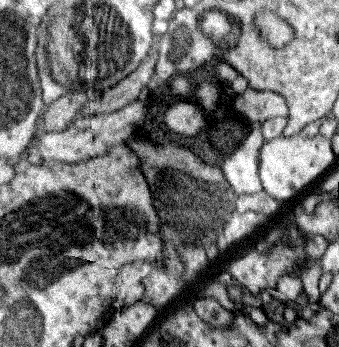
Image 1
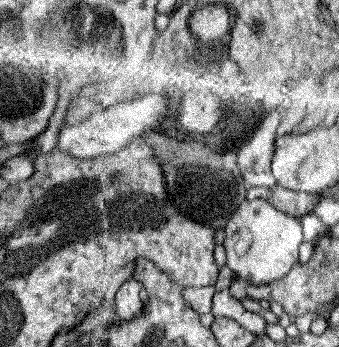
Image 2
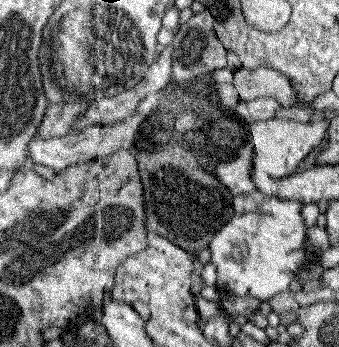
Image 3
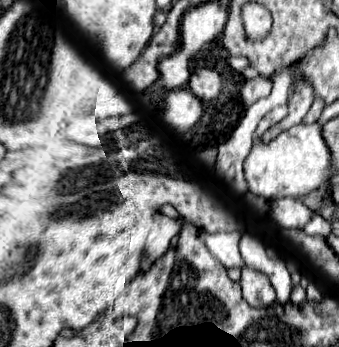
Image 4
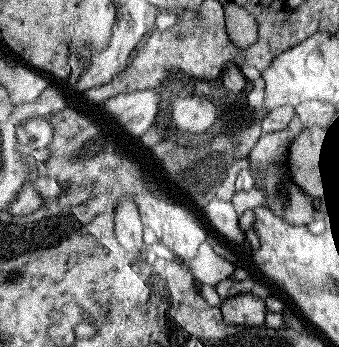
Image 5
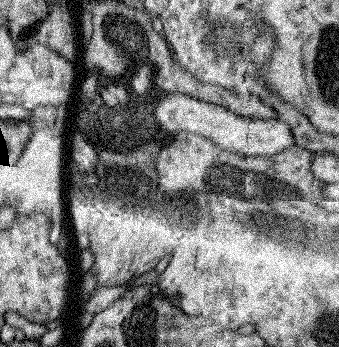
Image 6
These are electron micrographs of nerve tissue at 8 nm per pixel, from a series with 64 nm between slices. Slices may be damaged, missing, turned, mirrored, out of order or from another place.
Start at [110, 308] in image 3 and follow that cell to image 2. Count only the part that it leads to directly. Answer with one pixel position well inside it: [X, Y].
[127, 301]

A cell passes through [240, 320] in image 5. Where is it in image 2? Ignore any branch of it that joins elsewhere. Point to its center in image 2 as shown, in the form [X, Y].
[229, 334]

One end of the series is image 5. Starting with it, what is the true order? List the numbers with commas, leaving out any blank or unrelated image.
5, 6, 4, 2, 1, 3

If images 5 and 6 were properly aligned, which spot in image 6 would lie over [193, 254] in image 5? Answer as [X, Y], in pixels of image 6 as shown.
[106, 279]

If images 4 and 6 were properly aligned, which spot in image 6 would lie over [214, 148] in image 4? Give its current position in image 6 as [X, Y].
[108, 152]

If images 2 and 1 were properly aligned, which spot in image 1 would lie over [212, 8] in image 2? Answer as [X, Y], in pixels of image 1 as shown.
[217, 15]

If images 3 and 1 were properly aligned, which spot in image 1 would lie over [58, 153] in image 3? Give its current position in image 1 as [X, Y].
[51, 148]

